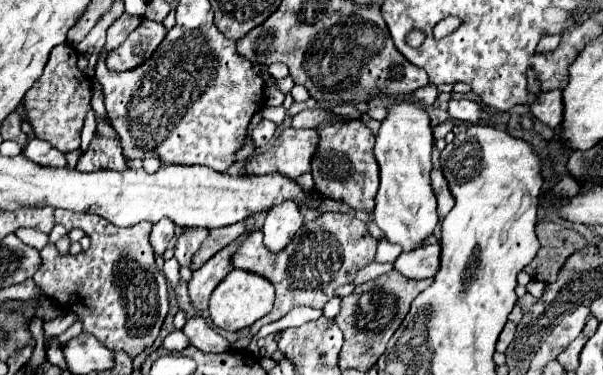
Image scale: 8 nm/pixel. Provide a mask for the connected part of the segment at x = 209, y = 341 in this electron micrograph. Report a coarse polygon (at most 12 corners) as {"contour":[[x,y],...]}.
{"contour":[[191,316],[183,332],[203,352],[225,352],[231,344],[203,316]]}

